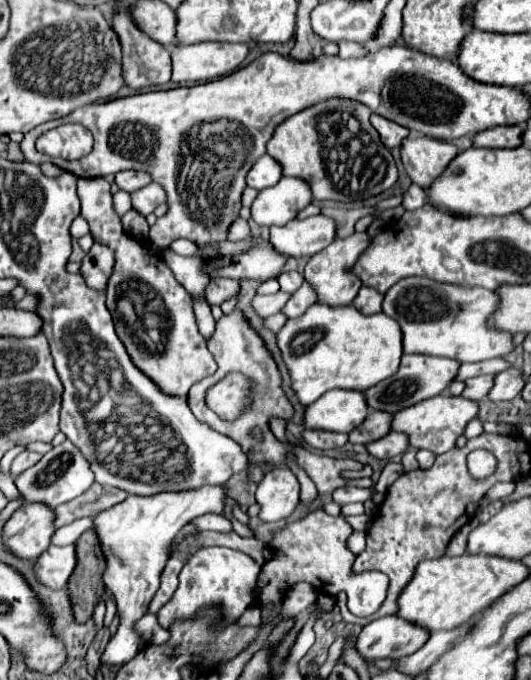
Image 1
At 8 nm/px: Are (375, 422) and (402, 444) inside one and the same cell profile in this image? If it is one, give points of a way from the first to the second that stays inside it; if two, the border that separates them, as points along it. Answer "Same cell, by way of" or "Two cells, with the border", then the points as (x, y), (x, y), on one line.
Two cells, with the border (365, 446), (368, 443), (372, 443), (372, 441), (377, 441), (378, 439), (381, 439), (382, 437), (384, 437), (385, 434), (388, 434), (391, 430)

